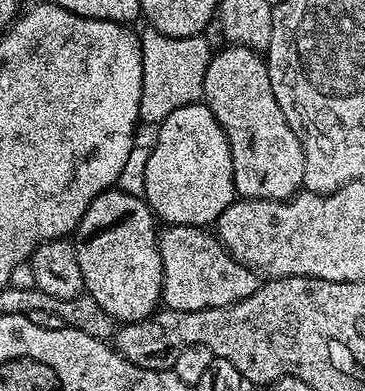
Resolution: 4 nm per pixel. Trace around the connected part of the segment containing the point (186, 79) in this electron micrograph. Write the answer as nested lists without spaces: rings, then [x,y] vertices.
[[[154,28],[142,31],[143,95],[139,117],[144,123],[158,124],[182,106],[198,103],[203,96],[203,81],[213,50],[207,47],[206,37],[170,38]]]

